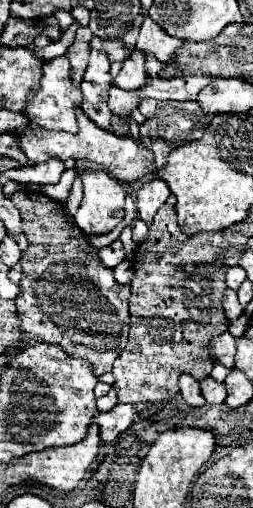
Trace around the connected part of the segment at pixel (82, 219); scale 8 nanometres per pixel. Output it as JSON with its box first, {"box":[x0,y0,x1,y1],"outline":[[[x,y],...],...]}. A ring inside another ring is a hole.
{"box":[74,166,126,236],"outline":[[[76,166],[74,172],[82,178],[84,186],[82,204],[74,216],[76,226],[88,236],[108,234],[122,222],[124,216],[126,192],[122,184],[104,170]]]}

